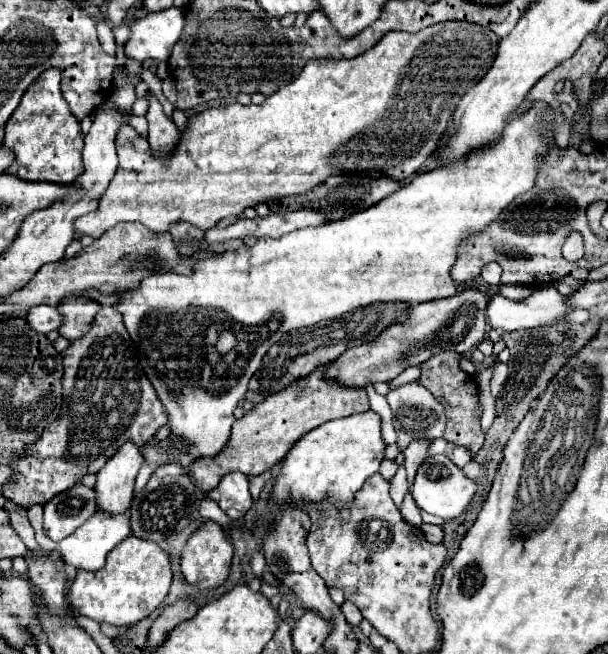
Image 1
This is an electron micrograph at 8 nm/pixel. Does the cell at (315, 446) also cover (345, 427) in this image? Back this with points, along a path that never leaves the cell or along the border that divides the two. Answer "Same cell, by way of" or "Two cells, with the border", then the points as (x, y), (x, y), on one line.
Same cell, by way of (316, 447)

